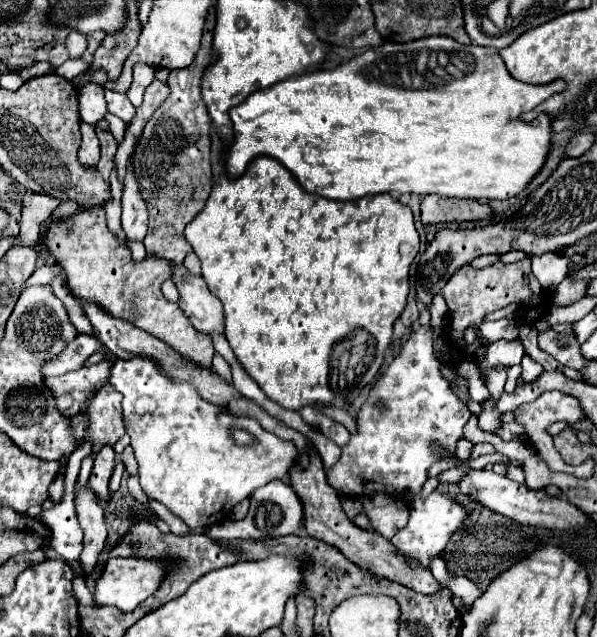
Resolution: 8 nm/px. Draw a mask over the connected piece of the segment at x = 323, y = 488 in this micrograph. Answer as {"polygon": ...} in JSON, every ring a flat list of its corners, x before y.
{"polygon":[[311,448,311,462,307,468,291,468,291,486,293,490,299,494,303,508,305,508,305,532,317,540,323,540,331,546,335,546,337,550,341,548,341,554,345,558,349,558,351,562,355,562,359,568,369,570,377,576,383,576,387,580,399,582,407,588,413,588,415,592,421,594,429,594,441,588,441,584,433,578,433,574,429,570,411,570,407,566,407,562,403,562,403,558,399,558,399,554,395,552,393,544,389,540,385,540,383,536,371,532,371,530,361,530,357,528,341,510,341,498,337,496,335,488,327,482,327,474,323,470,323,464,319,462,319,456,315,452,315,448]]}

